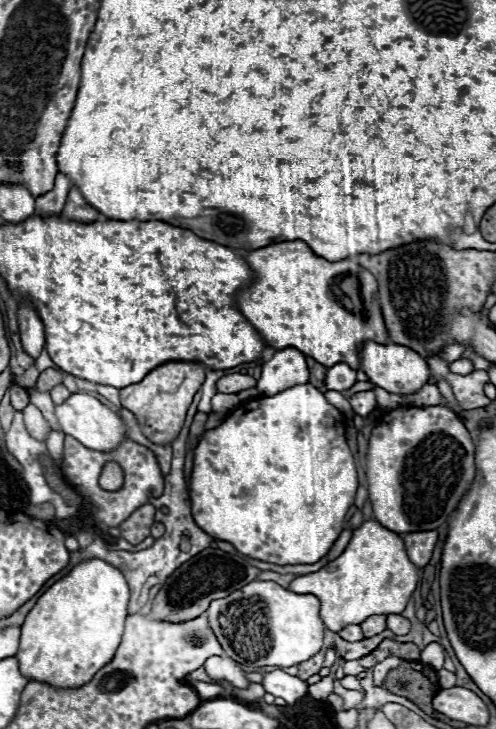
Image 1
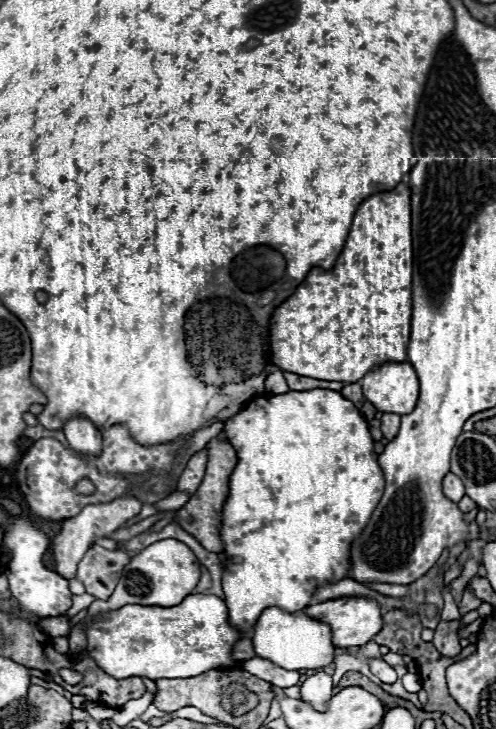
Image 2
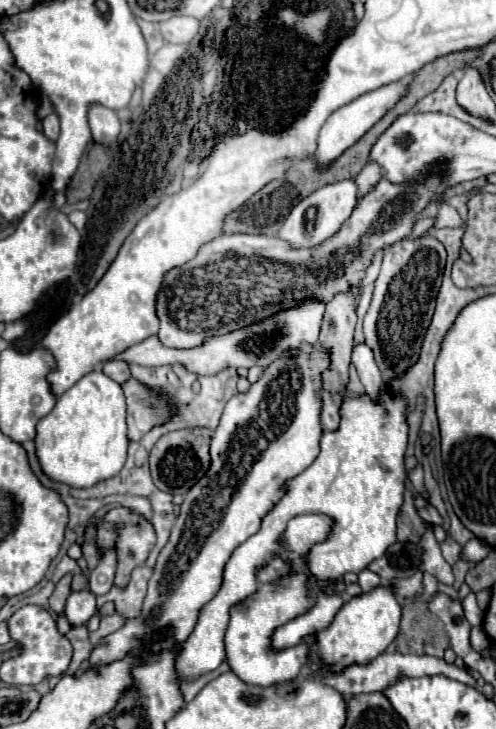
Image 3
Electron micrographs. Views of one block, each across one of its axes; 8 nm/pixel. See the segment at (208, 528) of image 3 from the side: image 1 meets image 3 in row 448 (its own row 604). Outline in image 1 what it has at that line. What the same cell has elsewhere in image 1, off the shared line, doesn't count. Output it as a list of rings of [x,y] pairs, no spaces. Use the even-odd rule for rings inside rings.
[[[254,580],[254,582],[246,584],[244,588],[228,594],[226,598],[212,602],[210,608],[206,610],[206,618],[208,618],[210,630],[218,638],[224,654],[248,668],[296,666],[296,664],[312,658],[322,648],[324,624],[320,622],[320,602],[316,602],[316,598],[312,598],[312,594],[292,594],[290,590],[282,588],[276,582]]]

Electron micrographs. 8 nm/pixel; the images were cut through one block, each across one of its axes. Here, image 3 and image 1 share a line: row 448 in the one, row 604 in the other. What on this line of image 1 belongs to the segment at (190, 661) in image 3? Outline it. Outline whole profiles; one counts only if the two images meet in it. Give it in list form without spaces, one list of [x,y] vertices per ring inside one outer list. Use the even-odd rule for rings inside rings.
[[[376,520],[354,530],[346,550],[318,572],[294,578],[288,590],[314,594],[320,600],[320,620],[332,632],[348,624],[362,624],[368,616],[400,614],[418,584],[418,568],[408,560],[400,534],[380,526]]]

